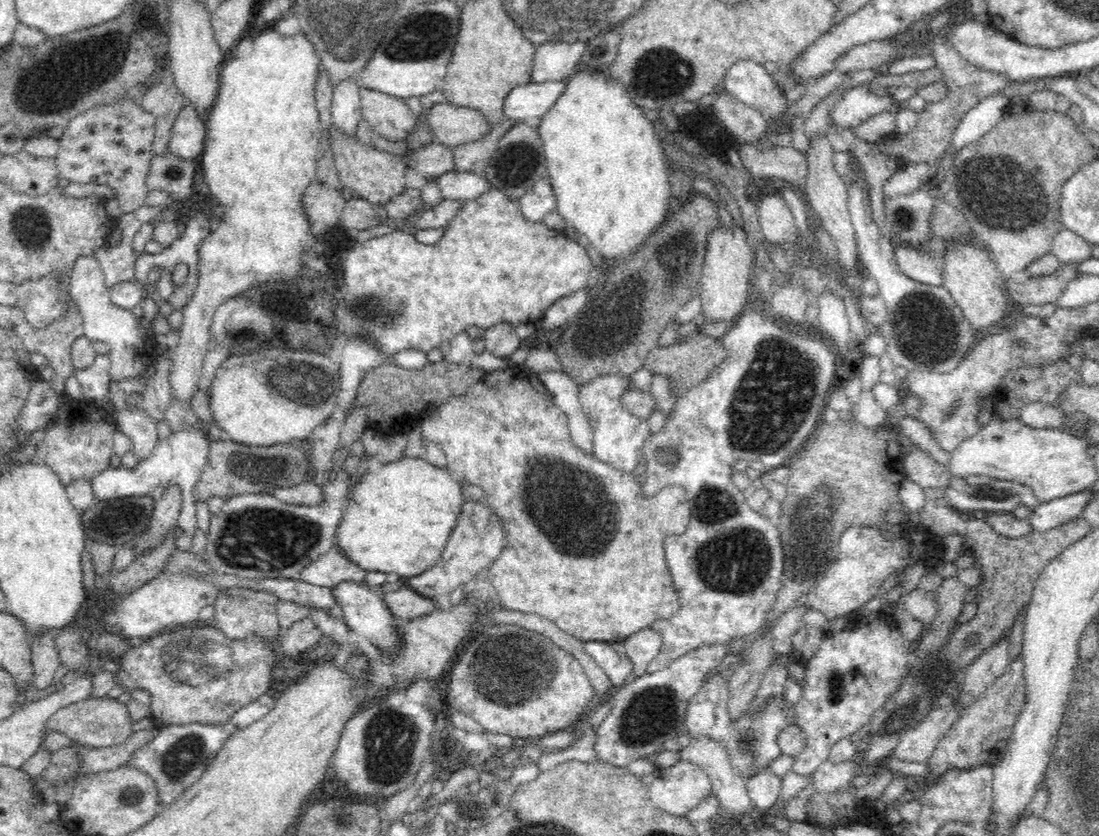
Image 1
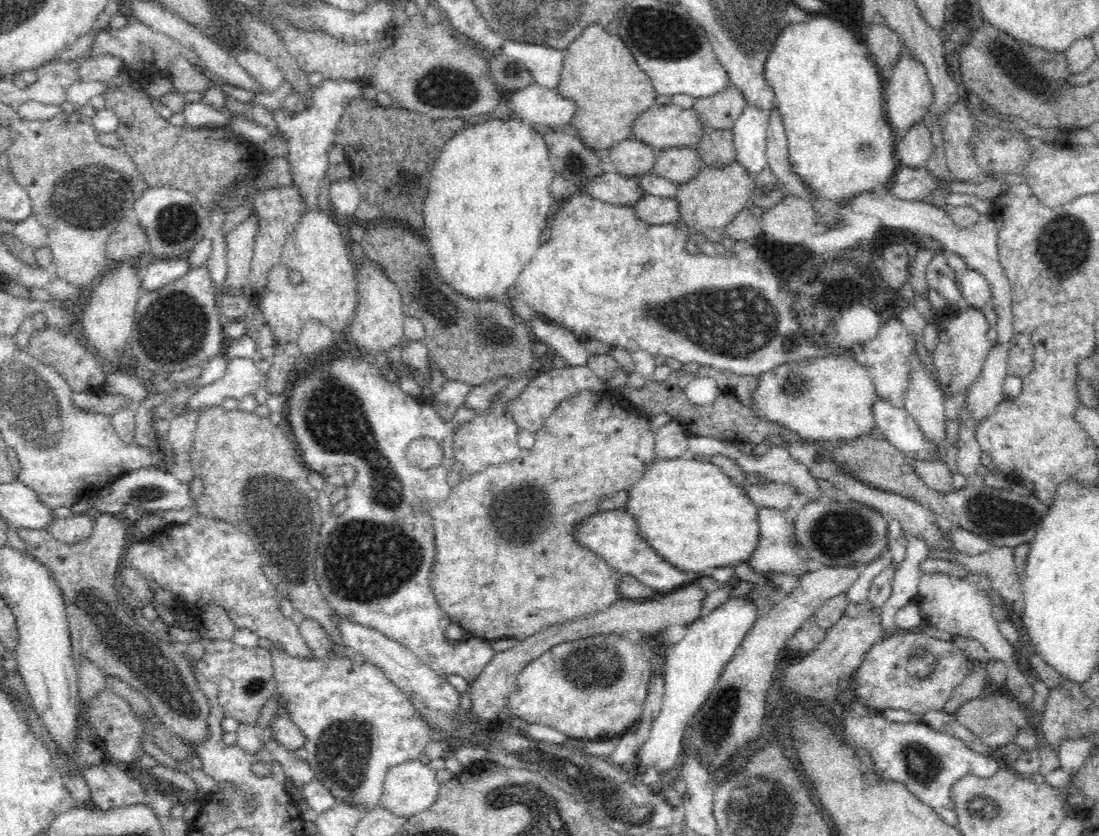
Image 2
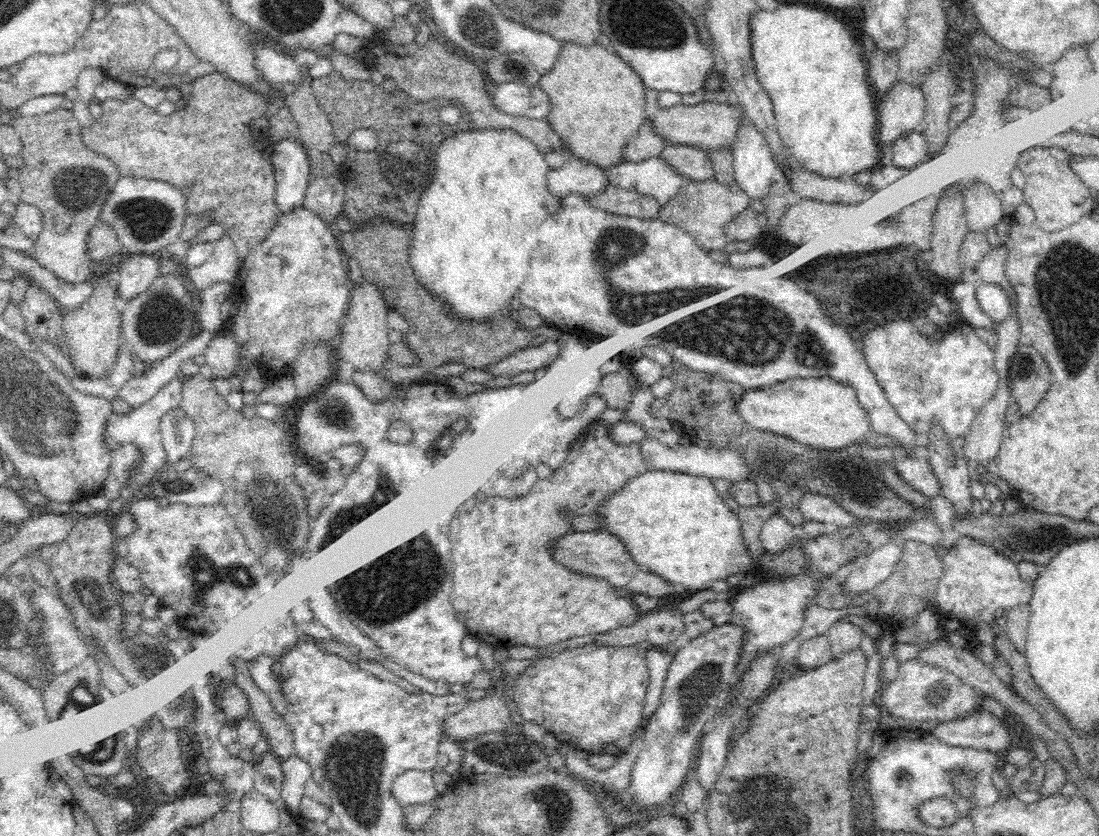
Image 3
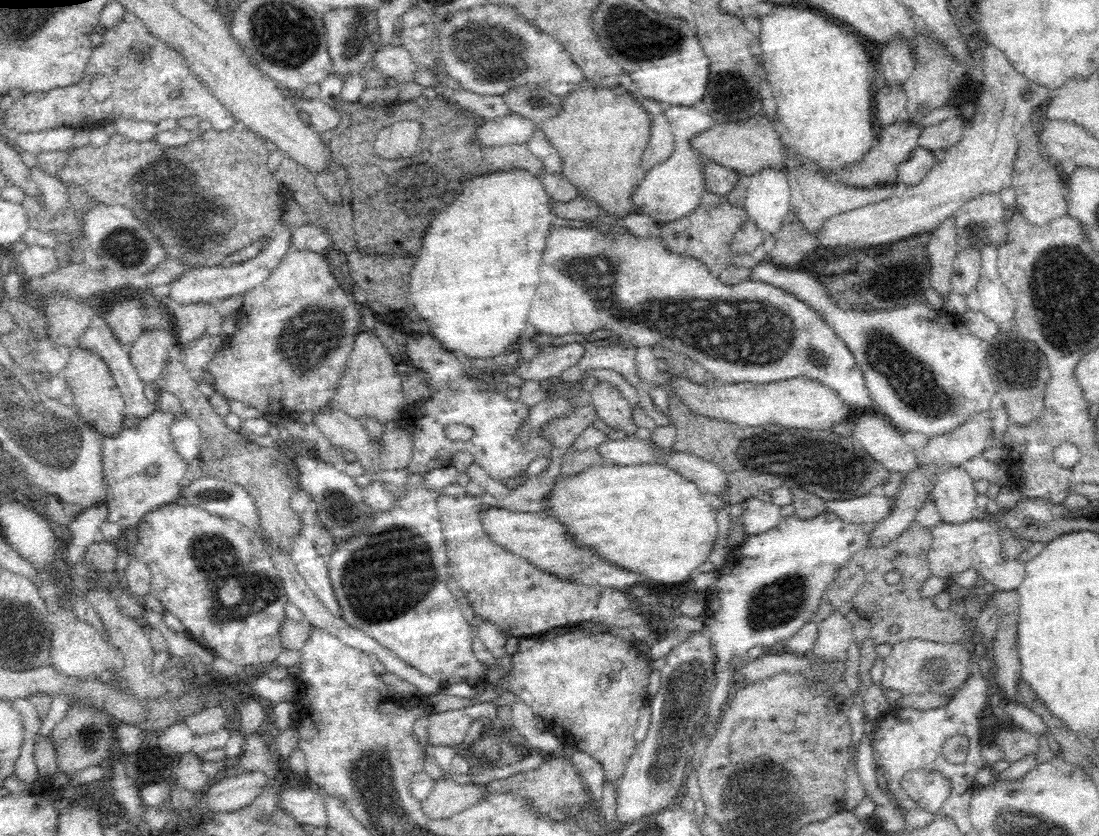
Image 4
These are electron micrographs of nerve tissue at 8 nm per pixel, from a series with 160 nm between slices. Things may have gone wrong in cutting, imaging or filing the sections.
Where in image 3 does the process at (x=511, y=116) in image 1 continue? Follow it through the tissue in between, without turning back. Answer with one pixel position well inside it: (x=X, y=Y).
(x=520, y=101)

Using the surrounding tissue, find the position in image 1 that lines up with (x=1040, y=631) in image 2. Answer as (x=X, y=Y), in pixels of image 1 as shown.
(x=67, y=637)

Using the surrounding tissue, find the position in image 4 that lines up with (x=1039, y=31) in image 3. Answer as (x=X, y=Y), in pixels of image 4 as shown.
(x=1047, y=36)

